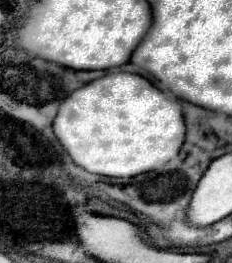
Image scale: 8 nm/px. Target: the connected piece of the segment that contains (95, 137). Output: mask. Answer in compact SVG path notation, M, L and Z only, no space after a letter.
M111 73L73 91L61 105L53 131L71 159L89 173L135 177L175 159L185 143L181 105L135 73Z

